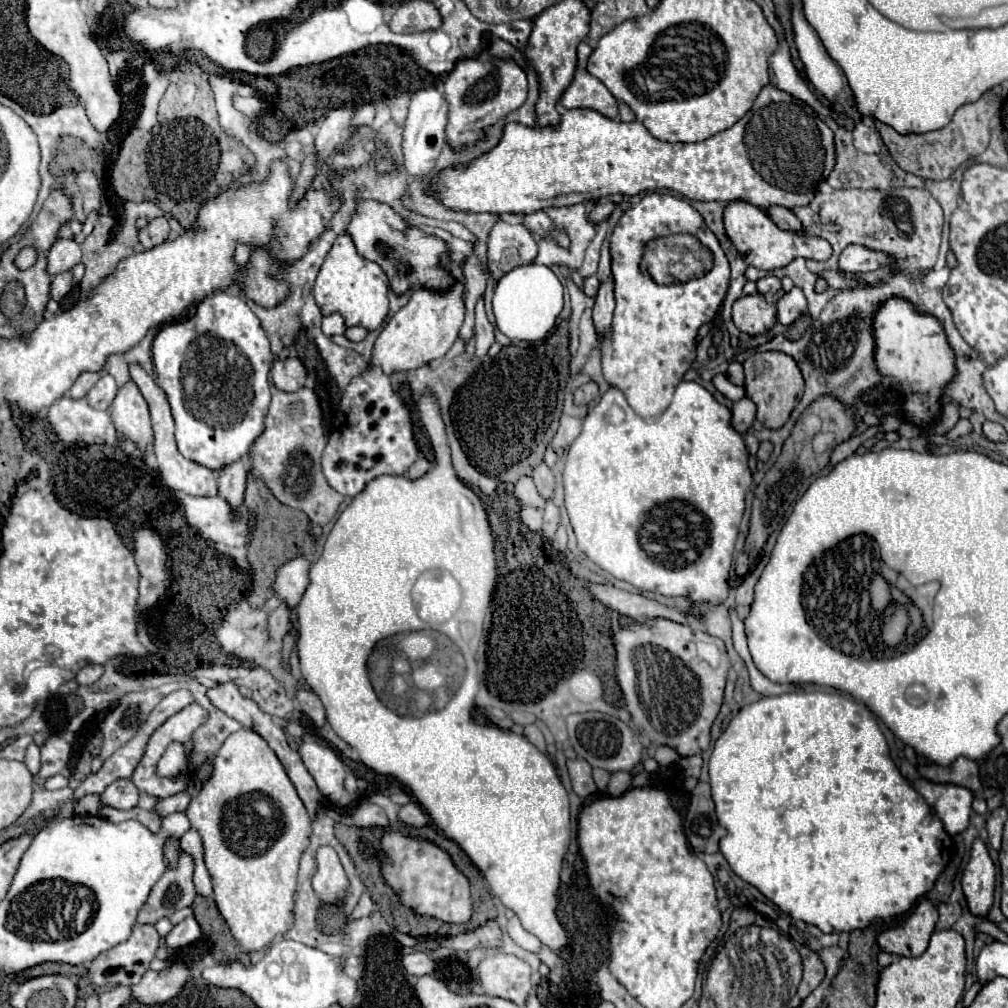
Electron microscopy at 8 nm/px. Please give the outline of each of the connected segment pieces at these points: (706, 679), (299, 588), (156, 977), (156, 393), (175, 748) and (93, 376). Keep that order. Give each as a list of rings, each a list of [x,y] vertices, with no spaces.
[[[667,618],[613,630],[613,642],[617,682],[637,732],[653,744],[675,748],[681,756],[705,752],[711,744],[711,726],[723,704],[729,672],[725,644],[719,638],[713,640],[717,644],[717,654],[713,658],[709,656],[711,652],[701,650],[703,644],[697,640],[691,626]]]
[[[299,554],[277,570],[273,590],[275,590],[275,596],[283,604],[287,604],[289,610],[297,608],[297,604],[301,602],[301,598],[309,586],[309,568],[311,568],[311,560],[303,554]]]
[[[173,962],[161,972],[149,970],[139,984],[133,986],[131,998],[143,1004],[159,1004],[175,998],[191,980],[191,968],[185,962]]]
[[[131,364],[129,370],[131,370],[131,380],[139,386],[139,390],[151,410],[151,422],[153,422],[153,430],[155,430],[155,456],[159,462],[159,474],[163,476],[167,486],[175,492],[187,492],[193,496],[217,496],[217,474],[179,454],[177,444],[175,444],[175,424],[173,424],[173,416],[171,416],[163,390],[155,384],[155,380],[139,364]]]
[[[171,744],[157,766],[157,772],[167,778],[177,776],[179,772],[191,774],[191,770],[193,770],[193,762],[191,762],[191,758],[185,756],[185,750],[181,744]]]
[[[85,372],[85,374],[81,374],[81,376],[77,378],[77,382],[71,386],[71,390],[69,390],[69,398],[73,398],[73,400],[83,398],[83,396],[93,388],[93,384],[97,382],[99,376],[101,376],[99,372]]]

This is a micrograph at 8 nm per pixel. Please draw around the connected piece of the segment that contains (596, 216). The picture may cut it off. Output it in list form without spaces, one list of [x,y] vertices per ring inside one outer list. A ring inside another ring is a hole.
[[[601,202],[601,204],[597,204],[595,208],[593,208],[593,212],[589,214],[589,220],[593,222],[593,224],[599,224],[601,220],[607,220],[609,216],[611,216],[611,212],[615,210],[615,202]]]

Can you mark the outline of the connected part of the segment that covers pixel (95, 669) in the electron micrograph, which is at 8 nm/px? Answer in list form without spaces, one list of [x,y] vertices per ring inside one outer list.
[[[89,664],[85,668],[81,668],[75,676],[75,680],[81,684],[81,686],[87,686],[87,684],[93,684],[99,680],[99,676],[103,674],[103,666],[99,664]]]

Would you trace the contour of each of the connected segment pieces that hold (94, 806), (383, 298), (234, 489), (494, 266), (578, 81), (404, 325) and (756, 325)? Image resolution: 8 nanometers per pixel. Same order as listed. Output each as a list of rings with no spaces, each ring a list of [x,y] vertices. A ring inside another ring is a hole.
[[[89,794],[89,796],[83,796],[83,798],[77,802],[75,812],[77,812],[77,814],[91,814],[91,816],[95,816],[101,806],[103,806],[101,794]]]
[[[349,234],[339,236],[335,240],[335,244],[331,246],[331,250],[317,274],[313,294],[315,294],[321,314],[323,316],[329,316],[335,312],[341,314],[347,328],[363,326],[365,330],[373,332],[381,326],[381,322],[387,316],[387,306],[389,306],[387,276],[375,262],[365,260],[363,256],[357,254],[357,248]]]
[[[243,460],[233,462],[231,466],[219,472],[219,496],[225,498],[225,502],[229,502],[229,508],[235,518],[241,514],[245,480],[247,480],[247,472],[245,472]]]
[[[497,220],[487,236],[487,266],[495,280],[517,266],[531,264],[537,256],[537,242],[523,224]]]
[[[581,42],[577,48],[575,76],[573,76],[571,84],[565,88],[565,92],[561,94],[559,104],[567,110],[591,108],[591,110],[597,110],[603,116],[615,120],[617,118],[617,100],[613,98],[613,94],[609,94],[609,90],[601,82],[597,82],[597,78],[593,78],[585,70],[585,62],[587,62],[589,54],[591,54],[591,46]]]
[[[445,260],[443,266],[449,268],[459,282],[453,288],[449,288],[447,292],[443,292],[443,294],[425,290],[425,288],[415,290],[411,294],[407,306],[403,306],[387,322],[387,326],[383,328],[379,338],[375,340],[373,356],[371,356],[371,362],[369,362],[371,368],[381,368],[387,376],[391,376],[395,372],[417,370],[417,368],[429,364],[431,360],[437,360],[437,358],[441,358],[441,356],[445,356],[449,352],[449,348],[457,340],[459,328],[463,324],[463,316],[465,316],[463,270],[461,270],[461,264],[451,262],[451,260]]]
[[[763,294],[743,296],[733,304],[733,324],[749,336],[767,334],[773,328],[775,320],[777,310],[769,296]]]

